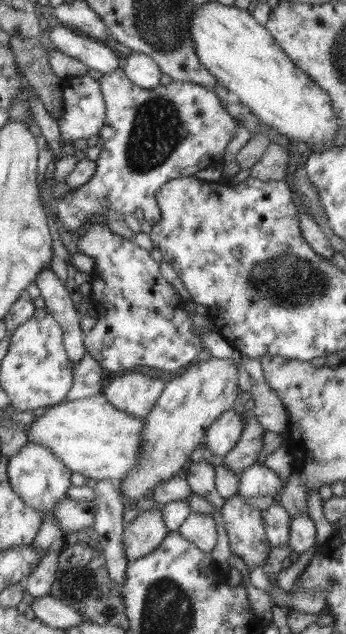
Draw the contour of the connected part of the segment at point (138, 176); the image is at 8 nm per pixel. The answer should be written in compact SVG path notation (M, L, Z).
M122 69L103 74L99 83L106 106L106 119L99 134L104 145L95 161L96 171L92 179L88 179L88 183L80 185L72 193L66 193L52 203L56 219L60 220L64 229L70 233L82 232L89 225L88 216L102 216L106 210L116 210L126 216L140 208L148 223L157 224L161 213L155 195L160 187L172 179L194 176L197 171L222 164L226 145L234 136L239 123L220 104L220 98L214 89L204 88L196 83L173 81L169 85L144 89L136 86Z

